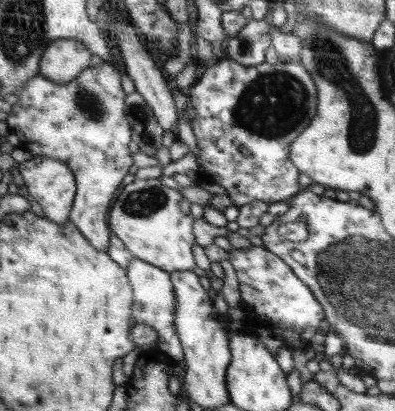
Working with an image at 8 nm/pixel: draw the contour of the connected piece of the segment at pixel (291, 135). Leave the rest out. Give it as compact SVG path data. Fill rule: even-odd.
M219 56L216 64L200 72L188 97L188 104L195 108L195 116L190 125L199 148L194 155L198 163L198 173L194 179L197 186L217 183L227 191L227 196L237 208L252 201L288 201L299 195L299 169L290 160L289 146L319 111L319 90L303 64L299 61L278 61L275 64L263 62L246 66ZM240 149L245 149L250 154L246 156Z

